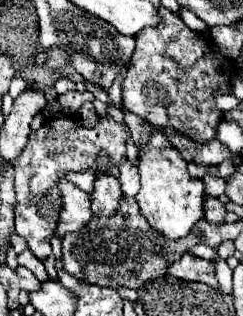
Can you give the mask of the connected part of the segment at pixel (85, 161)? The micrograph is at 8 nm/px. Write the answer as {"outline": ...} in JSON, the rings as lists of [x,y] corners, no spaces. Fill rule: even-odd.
{"outline":[[[54,117],[48,119],[38,131],[30,133],[30,139],[16,159],[16,233],[28,241],[30,251],[44,263],[50,279],[56,279],[56,267],[54,267],[54,255],[50,247],[50,237],[56,231],[58,225],[58,213],[60,213],[60,191],[54,183],[58,183],[60,177],[64,177],[70,171],[86,171],[92,169],[96,175],[104,173],[96,165],[96,155],[104,149],[110,155],[112,165],[120,165],[126,157],[126,141],[128,129],[124,125],[118,125],[112,117],[100,119],[100,123],[94,129],[86,129],[80,125],[74,117]]]}

